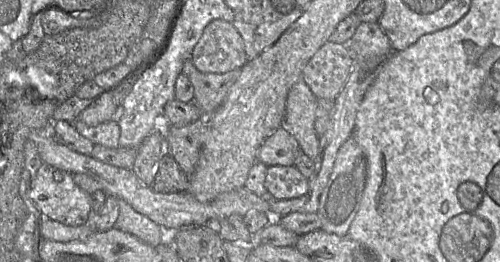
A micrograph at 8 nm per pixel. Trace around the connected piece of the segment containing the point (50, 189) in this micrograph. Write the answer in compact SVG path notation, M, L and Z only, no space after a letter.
M43 163L33 179L28 197L40 211L42 217L68 226L87 223L90 213L89 193L81 189L73 180L73 174Z

